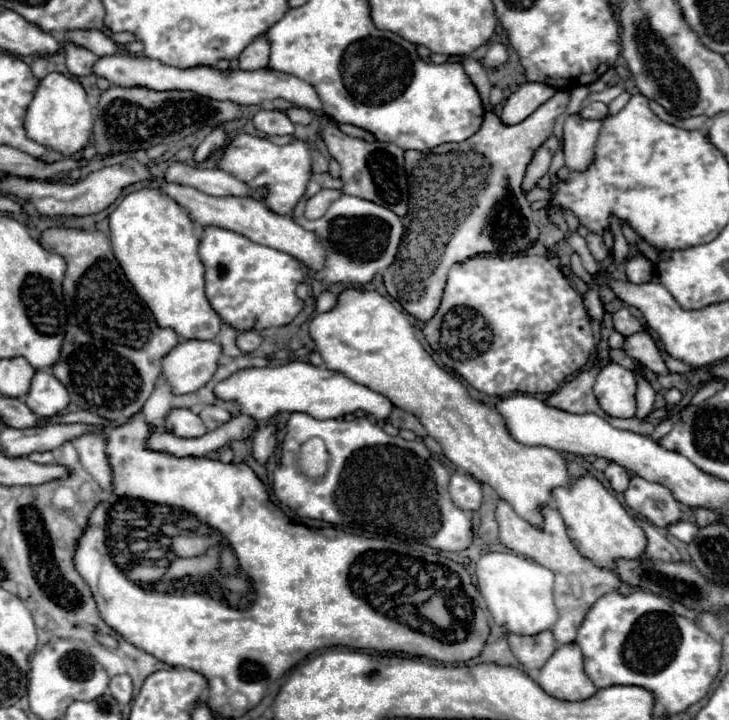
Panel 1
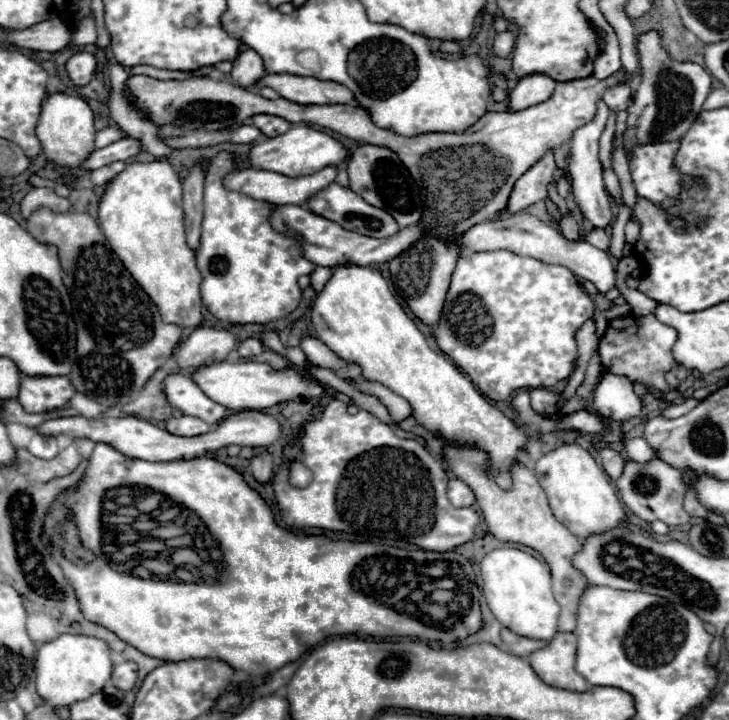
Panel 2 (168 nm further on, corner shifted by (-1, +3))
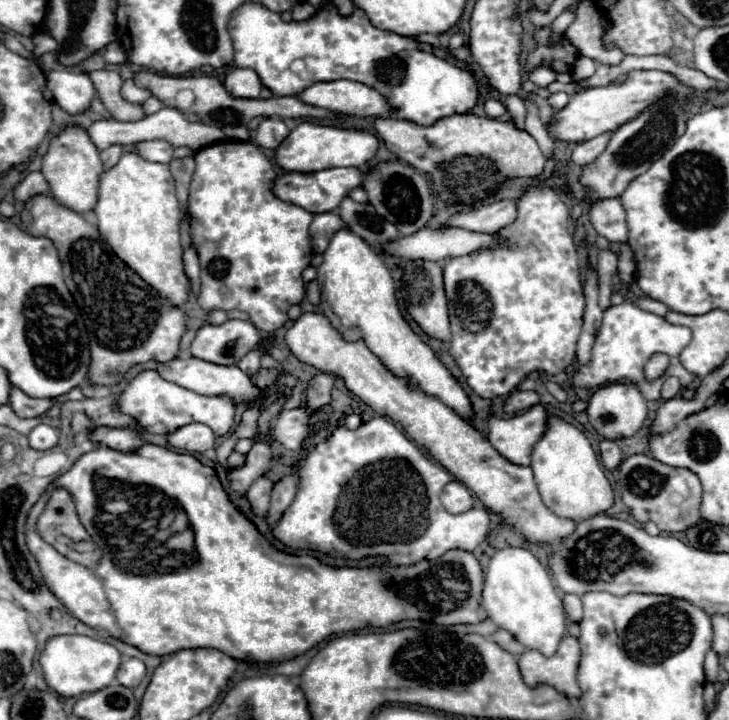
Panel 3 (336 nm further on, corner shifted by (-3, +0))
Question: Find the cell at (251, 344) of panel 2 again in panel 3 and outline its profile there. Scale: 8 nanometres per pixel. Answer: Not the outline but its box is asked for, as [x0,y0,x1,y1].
[238,350,260,376]

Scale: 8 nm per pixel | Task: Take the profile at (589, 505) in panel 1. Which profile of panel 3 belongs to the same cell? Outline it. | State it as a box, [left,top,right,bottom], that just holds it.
[532,416,614,520]

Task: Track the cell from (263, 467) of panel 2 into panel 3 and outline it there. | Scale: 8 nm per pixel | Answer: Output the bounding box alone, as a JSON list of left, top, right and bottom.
[248,476,274,514]

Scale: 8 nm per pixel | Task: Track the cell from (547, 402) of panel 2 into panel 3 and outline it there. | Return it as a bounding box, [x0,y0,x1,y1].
[504,392,540,412]

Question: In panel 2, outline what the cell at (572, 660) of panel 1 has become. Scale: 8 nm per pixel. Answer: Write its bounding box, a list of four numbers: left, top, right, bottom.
[528,633,588,691]

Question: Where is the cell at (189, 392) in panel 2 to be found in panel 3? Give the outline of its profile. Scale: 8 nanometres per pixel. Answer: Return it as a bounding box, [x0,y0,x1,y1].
[120,370,236,436]

